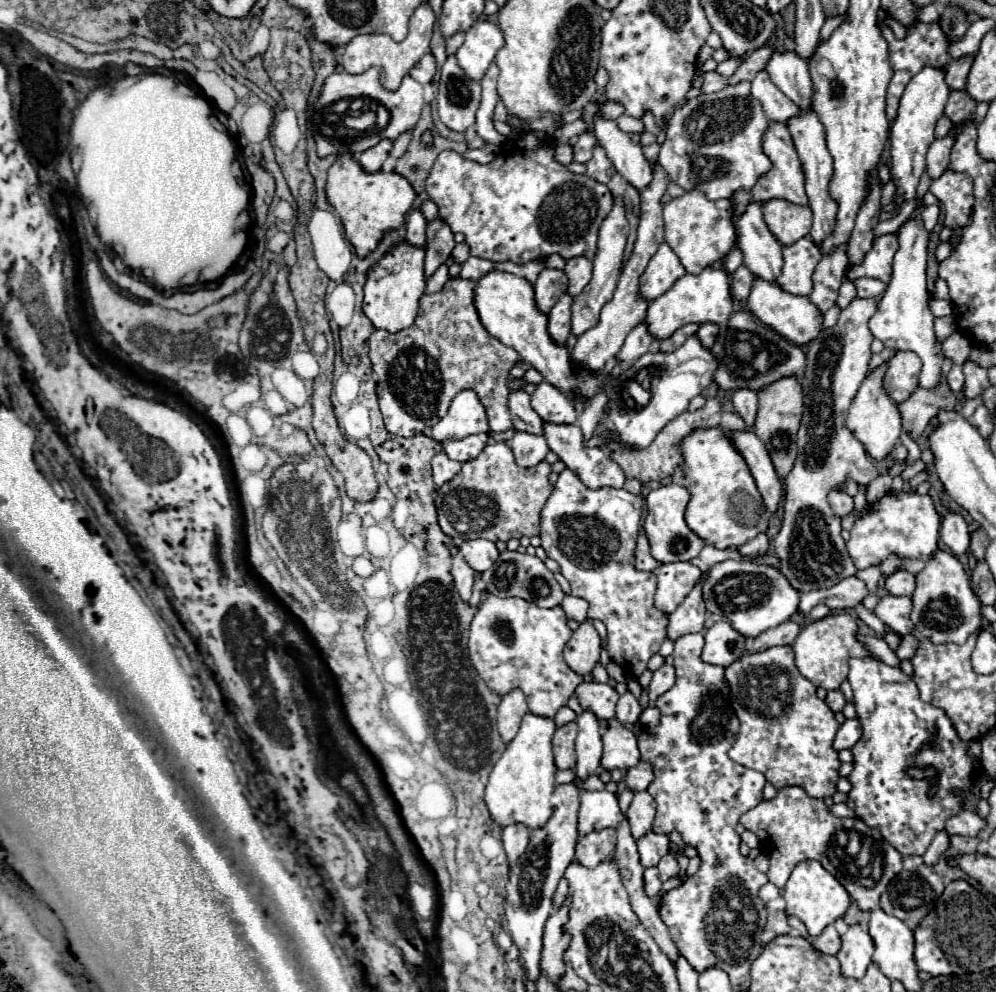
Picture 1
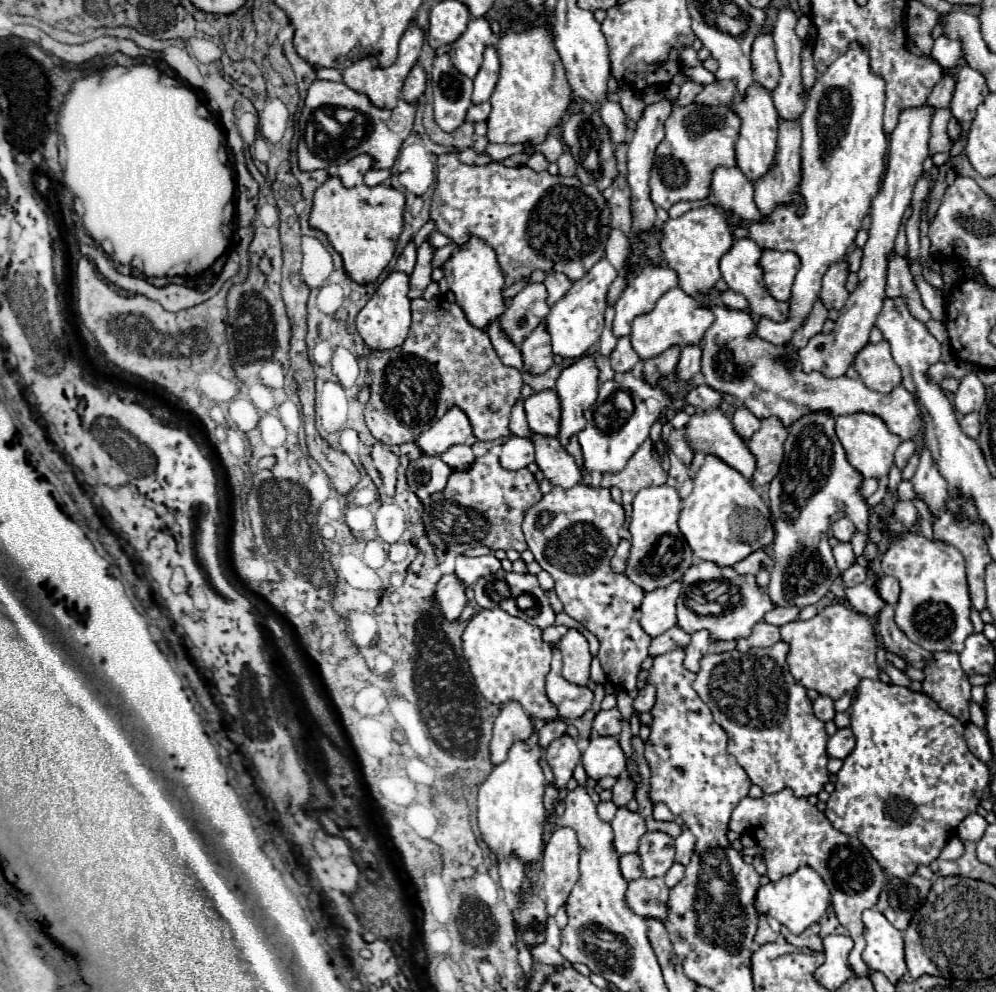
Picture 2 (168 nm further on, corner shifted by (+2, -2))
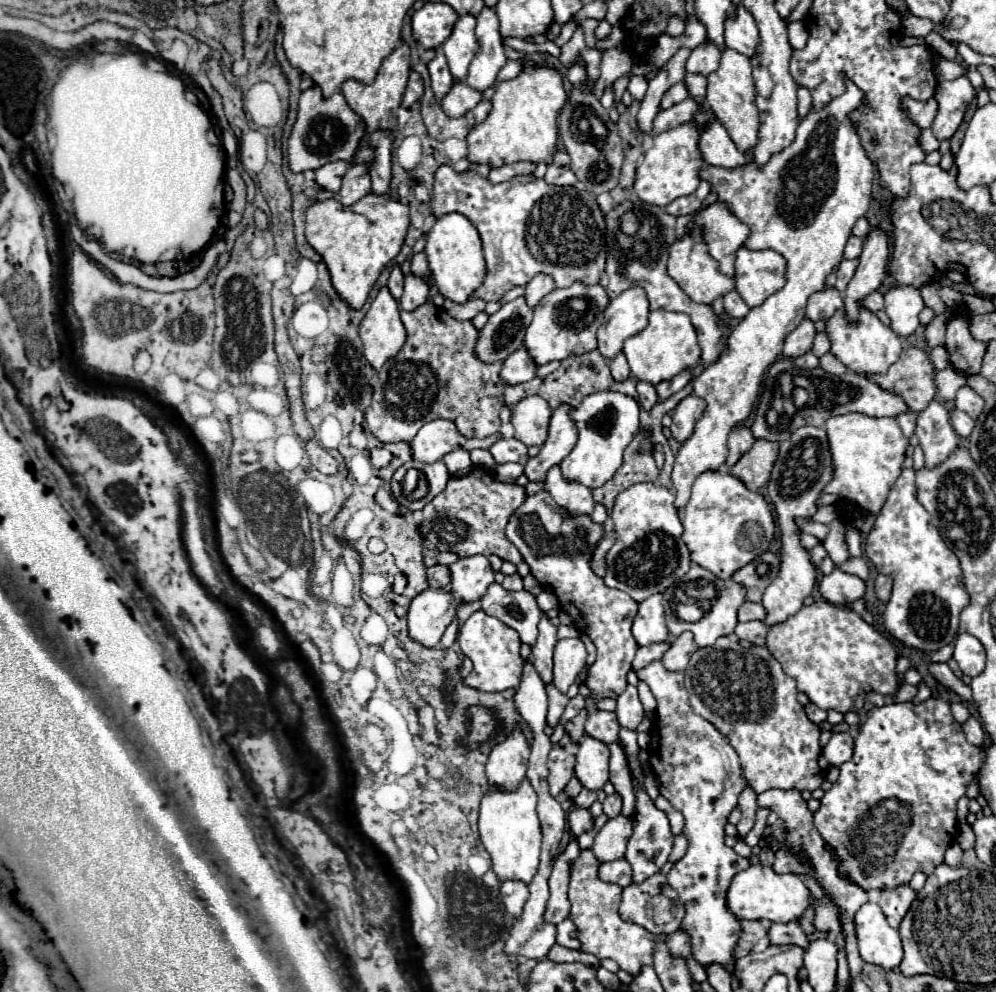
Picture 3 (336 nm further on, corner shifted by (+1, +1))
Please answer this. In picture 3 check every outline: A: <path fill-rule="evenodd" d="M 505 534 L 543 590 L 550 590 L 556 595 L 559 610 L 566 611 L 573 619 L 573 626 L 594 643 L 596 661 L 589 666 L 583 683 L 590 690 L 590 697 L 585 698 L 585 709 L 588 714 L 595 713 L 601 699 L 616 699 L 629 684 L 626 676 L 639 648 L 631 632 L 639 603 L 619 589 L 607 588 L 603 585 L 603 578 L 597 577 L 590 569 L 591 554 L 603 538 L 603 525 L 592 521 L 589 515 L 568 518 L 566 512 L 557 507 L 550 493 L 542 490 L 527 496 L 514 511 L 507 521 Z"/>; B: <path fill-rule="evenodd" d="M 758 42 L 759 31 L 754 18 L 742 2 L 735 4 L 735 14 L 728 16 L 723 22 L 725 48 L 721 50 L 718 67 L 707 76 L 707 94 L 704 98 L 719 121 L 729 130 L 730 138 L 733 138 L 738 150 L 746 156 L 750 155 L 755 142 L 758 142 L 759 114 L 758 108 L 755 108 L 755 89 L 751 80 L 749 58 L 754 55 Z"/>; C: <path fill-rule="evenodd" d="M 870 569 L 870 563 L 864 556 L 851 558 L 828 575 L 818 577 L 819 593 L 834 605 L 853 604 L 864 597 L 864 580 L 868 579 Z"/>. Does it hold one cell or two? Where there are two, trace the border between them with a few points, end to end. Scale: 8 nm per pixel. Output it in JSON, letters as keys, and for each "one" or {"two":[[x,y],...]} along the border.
{"A":"one","B":{"two":[[725,48],[733,48],[748,57]]},"C":{"two":[[839,566],[840,569],[855,574],[863,580]]}}

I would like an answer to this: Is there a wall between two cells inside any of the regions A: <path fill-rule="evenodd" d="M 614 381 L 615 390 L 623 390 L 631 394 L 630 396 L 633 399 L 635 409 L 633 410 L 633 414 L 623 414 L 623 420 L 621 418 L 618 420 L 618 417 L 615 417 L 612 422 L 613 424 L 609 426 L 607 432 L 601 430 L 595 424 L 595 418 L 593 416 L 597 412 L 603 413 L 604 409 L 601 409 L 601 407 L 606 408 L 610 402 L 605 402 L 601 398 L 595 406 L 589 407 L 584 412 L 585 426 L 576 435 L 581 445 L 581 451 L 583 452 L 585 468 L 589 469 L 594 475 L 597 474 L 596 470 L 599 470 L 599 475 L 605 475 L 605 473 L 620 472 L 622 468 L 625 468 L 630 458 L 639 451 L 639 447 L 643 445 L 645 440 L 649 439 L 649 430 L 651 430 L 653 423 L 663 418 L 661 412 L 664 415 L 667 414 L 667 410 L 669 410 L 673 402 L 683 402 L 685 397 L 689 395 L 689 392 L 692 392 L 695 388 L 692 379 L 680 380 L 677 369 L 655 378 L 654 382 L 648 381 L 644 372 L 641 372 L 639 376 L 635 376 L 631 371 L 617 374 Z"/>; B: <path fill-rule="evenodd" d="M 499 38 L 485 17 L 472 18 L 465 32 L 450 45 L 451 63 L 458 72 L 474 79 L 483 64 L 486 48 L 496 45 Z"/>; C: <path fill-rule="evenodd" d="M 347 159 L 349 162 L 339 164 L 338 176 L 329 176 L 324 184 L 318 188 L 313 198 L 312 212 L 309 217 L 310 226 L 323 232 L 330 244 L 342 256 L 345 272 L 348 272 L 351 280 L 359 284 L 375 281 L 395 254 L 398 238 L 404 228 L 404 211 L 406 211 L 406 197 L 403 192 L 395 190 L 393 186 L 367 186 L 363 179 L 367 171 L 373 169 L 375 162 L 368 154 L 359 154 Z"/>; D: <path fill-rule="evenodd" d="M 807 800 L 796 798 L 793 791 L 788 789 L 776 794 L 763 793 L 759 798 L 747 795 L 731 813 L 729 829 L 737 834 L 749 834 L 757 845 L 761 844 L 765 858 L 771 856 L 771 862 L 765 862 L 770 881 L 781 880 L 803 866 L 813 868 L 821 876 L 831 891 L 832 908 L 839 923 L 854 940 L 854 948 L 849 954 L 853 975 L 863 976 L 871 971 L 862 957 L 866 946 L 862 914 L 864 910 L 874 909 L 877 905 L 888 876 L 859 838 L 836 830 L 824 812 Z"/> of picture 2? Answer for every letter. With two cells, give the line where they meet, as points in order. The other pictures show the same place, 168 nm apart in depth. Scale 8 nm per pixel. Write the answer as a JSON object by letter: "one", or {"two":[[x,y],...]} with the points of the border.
{"A":"one","B":"one","C":{"two":[[338,174],[340,181],[347,187],[362,183]]},"D":"one"}

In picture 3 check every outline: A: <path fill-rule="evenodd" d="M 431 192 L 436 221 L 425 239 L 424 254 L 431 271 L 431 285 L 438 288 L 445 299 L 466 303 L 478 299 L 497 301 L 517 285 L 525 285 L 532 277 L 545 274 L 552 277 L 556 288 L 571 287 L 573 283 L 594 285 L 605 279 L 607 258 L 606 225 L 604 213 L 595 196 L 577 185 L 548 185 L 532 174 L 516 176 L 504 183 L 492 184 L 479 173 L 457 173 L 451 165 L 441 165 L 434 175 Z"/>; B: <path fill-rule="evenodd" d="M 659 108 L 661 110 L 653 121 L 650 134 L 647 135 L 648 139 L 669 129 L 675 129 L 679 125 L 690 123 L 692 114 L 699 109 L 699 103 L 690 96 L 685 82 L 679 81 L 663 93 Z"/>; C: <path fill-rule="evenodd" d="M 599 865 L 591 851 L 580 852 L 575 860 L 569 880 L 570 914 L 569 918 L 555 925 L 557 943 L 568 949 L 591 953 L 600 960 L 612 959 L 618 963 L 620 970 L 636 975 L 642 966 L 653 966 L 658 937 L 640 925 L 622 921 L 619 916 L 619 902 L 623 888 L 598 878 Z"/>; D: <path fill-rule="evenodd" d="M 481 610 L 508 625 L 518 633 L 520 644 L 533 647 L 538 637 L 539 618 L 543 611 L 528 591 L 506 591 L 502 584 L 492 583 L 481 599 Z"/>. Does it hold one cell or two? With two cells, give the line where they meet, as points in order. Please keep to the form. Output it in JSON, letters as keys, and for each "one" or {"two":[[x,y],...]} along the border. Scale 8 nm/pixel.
{"A":{"two":[[436,216],[460,212],[472,223],[481,241],[485,275],[469,299]]},"B":{"two":[[689,94],[680,102],[661,110]]},"C":{"two":[[568,918],[576,927],[573,936],[580,941],[580,948]]},"D":"one"}

